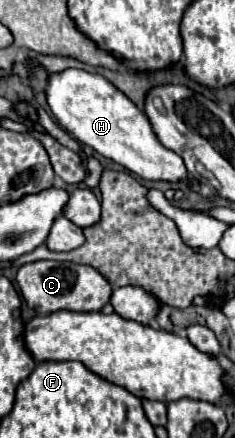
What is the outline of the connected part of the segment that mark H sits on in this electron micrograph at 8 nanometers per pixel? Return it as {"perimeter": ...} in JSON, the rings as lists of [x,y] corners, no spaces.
{"perimeter":[[[69,68],[61,74],[51,74],[47,78],[47,102],[59,124],[73,138],[91,146],[101,156],[121,164],[129,172],[145,180],[163,180],[173,184],[197,182],[185,170],[183,158],[159,142],[145,112],[139,110],[105,76],[75,68]]]}

